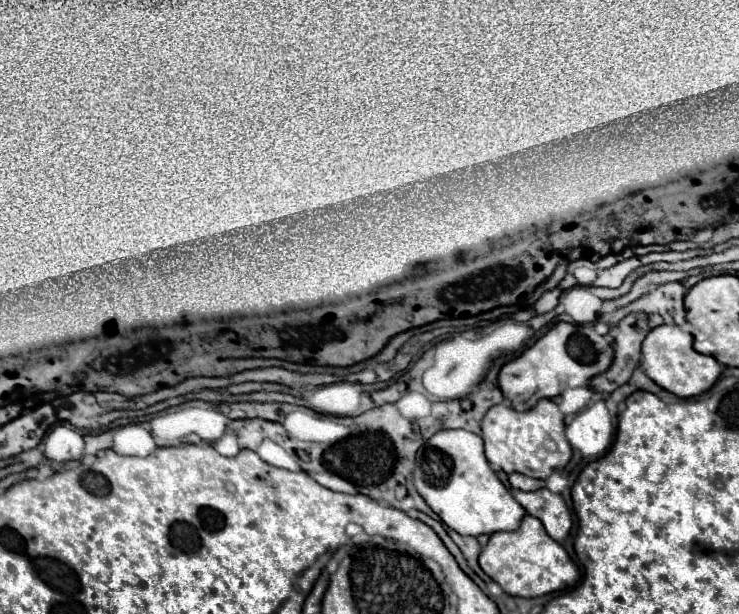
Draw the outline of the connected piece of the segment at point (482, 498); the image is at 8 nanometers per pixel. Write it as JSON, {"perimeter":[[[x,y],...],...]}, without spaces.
{"perimeter":[[[441,430],[431,436],[417,452],[413,484],[429,508],[461,536],[517,530],[525,516],[525,508],[491,470],[483,454],[483,440],[467,430]]]}

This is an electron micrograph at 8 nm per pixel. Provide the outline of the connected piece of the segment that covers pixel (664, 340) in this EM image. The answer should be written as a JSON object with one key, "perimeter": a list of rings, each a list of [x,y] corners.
{"perimeter":[[[667,324],[653,328],[643,340],[641,366],[653,382],[679,398],[691,398],[707,392],[721,376],[721,366],[717,360],[713,360],[713,356],[705,356],[693,350],[693,336],[689,332]]]}

